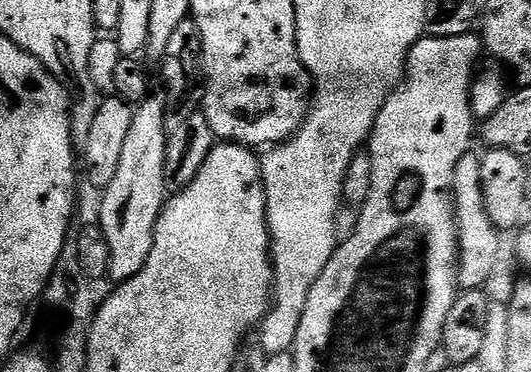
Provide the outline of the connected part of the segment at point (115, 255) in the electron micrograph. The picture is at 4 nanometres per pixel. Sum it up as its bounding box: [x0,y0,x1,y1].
[97,96,169,284]

